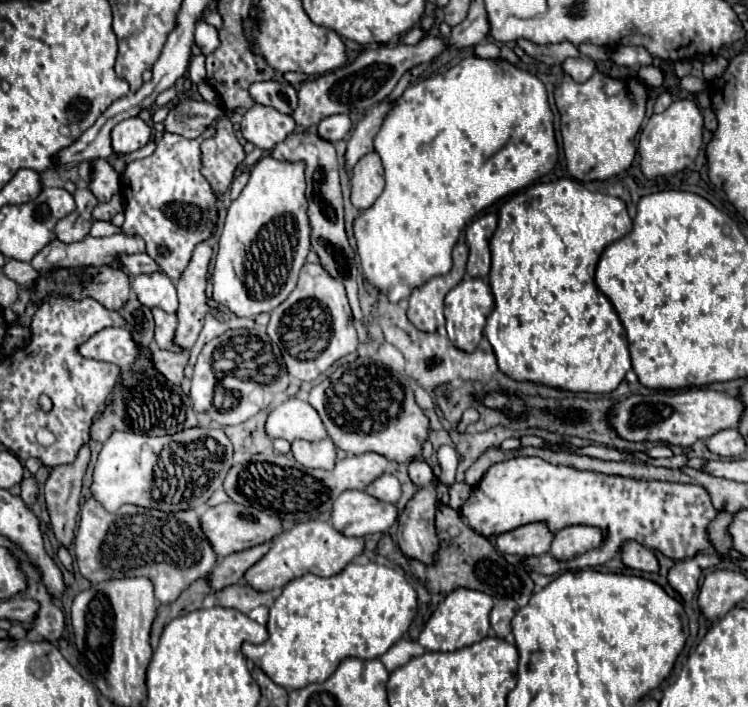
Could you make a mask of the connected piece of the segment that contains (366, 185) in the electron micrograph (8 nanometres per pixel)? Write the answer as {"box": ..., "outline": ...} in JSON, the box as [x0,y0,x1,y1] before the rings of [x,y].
{"box":[350,151,384,209],"outline":[[[376,151],[364,155],[352,169],[350,175],[350,199],[356,209],[370,207],[384,191],[384,169],[382,159]]]}

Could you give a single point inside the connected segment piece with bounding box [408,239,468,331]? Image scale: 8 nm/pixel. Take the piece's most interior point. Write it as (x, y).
(424, 302)

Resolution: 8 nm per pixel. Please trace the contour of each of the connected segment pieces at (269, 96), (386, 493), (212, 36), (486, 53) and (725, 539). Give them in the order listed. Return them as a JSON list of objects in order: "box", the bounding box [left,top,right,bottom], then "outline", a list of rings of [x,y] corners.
[{"box":[250,81,298,115],"outline":[[[284,81],[252,83],[250,95],[256,103],[274,107],[276,111],[286,115],[292,115],[298,109],[298,93],[290,83],[284,83]]]},{"box":[366,473,402,503],"outline":[[[382,473],[378,479],[374,479],[374,483],[370,483],[366,487],[366,491],[372,497],[376,497],[380,501],[386,501],[386,503],[396,503],[400,499],[400,493],[402,493],[400,491],[400,481],[390,473]]]},{"box":[194,19,220,55],"outline":[[[202,19],[196,23],[194,37],[196,37],[196,45],[200,47],[200,51],[204,55],[210,55],[218,47],[218,43],[220,43],[218,41],[218,31],[212,25],[208,25],[206,21],[202,21]]]},{"box":[474,43,500,59],"outline":[[[482,43],[482,45],[476,45],[474,53],[476,53],[478,57],[486,57],[486,59],[494,59],[494,57],[498,57],[500,49],[498,49],[498,45],[496,45],[496,43]]]},{"box":[708,511,732,555],"outline":[[[720,511],[718,517],[716,517],[716,519],[710,523],[710,527],[708,527],[712,545],[718,549],[720,555],[728,555],[728,549],[732,546],[732,538],[728,532],[730,519],[732,519],[732,515],[730,515],[728,511]]]}]

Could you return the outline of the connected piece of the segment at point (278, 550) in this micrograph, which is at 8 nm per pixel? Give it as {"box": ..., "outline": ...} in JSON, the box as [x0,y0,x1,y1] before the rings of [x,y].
{"box":[246,521,364,591],"outline":[[[306,521],[278,535],[272,541],[270,551],[262,557],[262,561],[258,561],[246,571],[246,581],[250,587],[258,591],[268,591],[276,587],[286,587],[286,583],[306,573],[332,577],[332,575],[338,575],[348,563],[352,563],[362,553],[364,553],[362,537],[346,537],[340,531],[336,531],[334,525],[328,521]]]}

